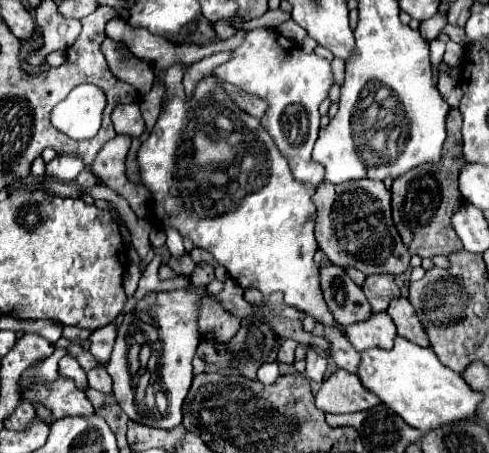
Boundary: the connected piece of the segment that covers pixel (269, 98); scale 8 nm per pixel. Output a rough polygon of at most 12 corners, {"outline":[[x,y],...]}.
{"outline":[[276,29],[248,31],[214,75],[268,103],[294,179],[312,161],[330,63]]}

